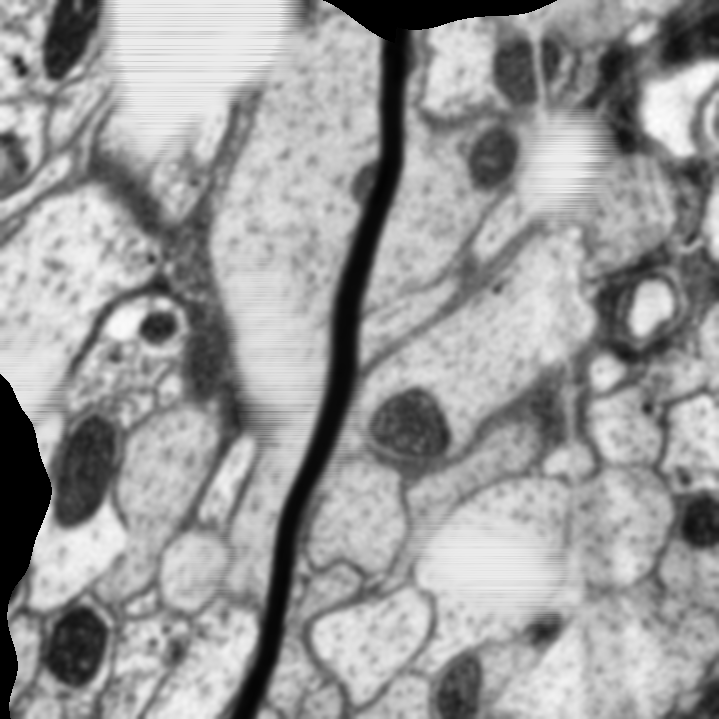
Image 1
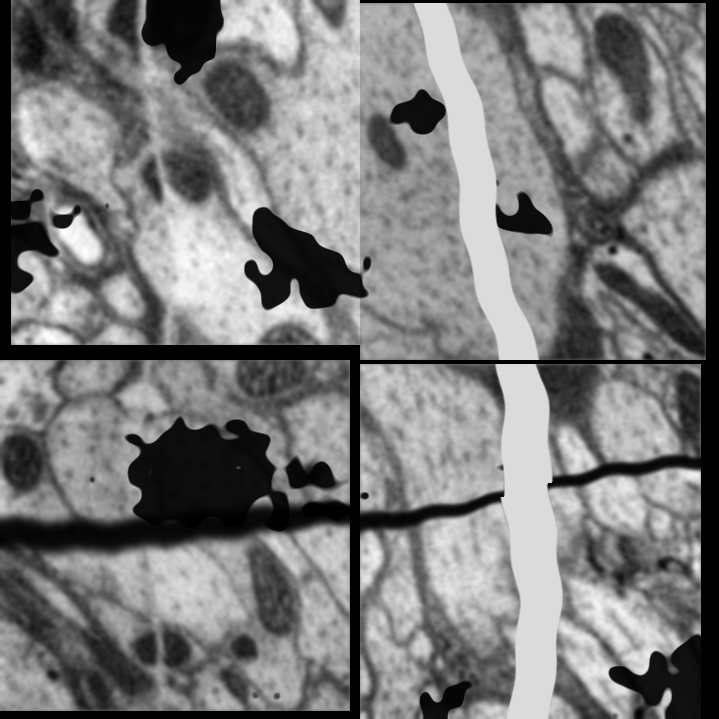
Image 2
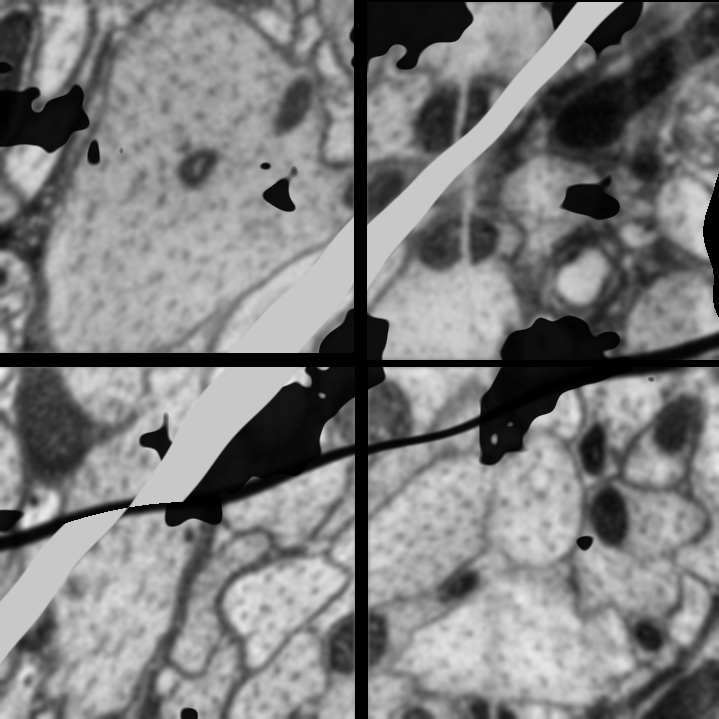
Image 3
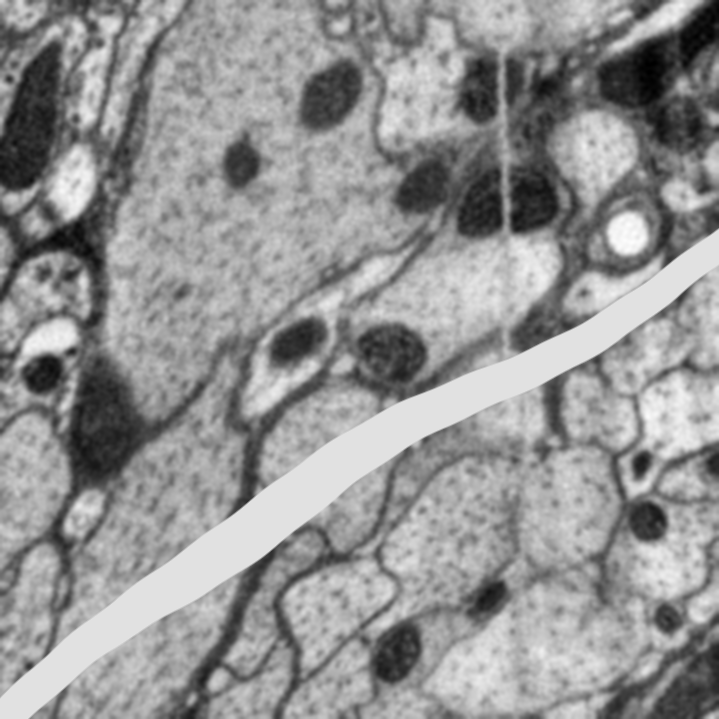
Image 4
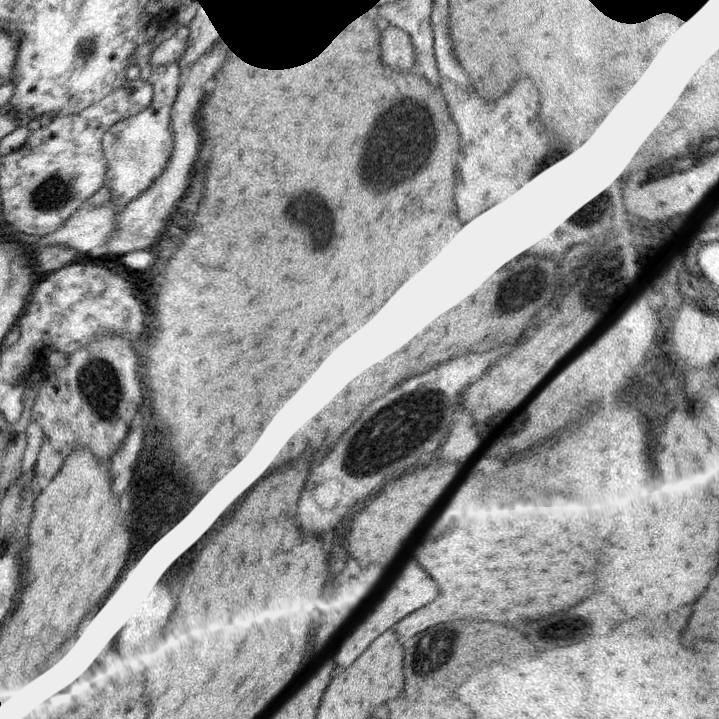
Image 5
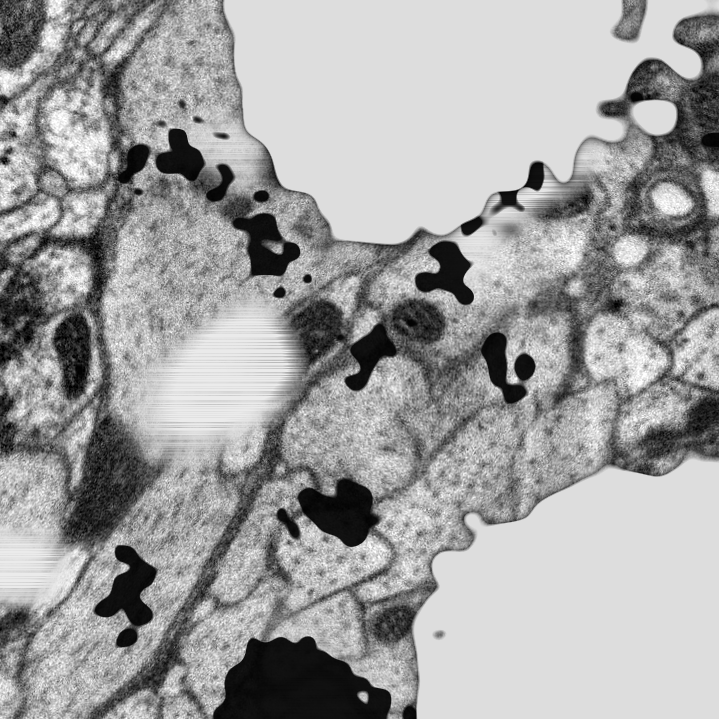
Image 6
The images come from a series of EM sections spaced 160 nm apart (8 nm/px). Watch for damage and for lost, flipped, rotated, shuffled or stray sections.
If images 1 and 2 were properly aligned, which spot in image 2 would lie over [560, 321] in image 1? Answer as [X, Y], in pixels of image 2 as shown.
[174, 264]

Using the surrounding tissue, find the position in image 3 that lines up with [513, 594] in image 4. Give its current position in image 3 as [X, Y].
[487, 582]

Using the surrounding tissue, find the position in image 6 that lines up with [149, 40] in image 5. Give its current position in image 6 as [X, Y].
[80, 7]

